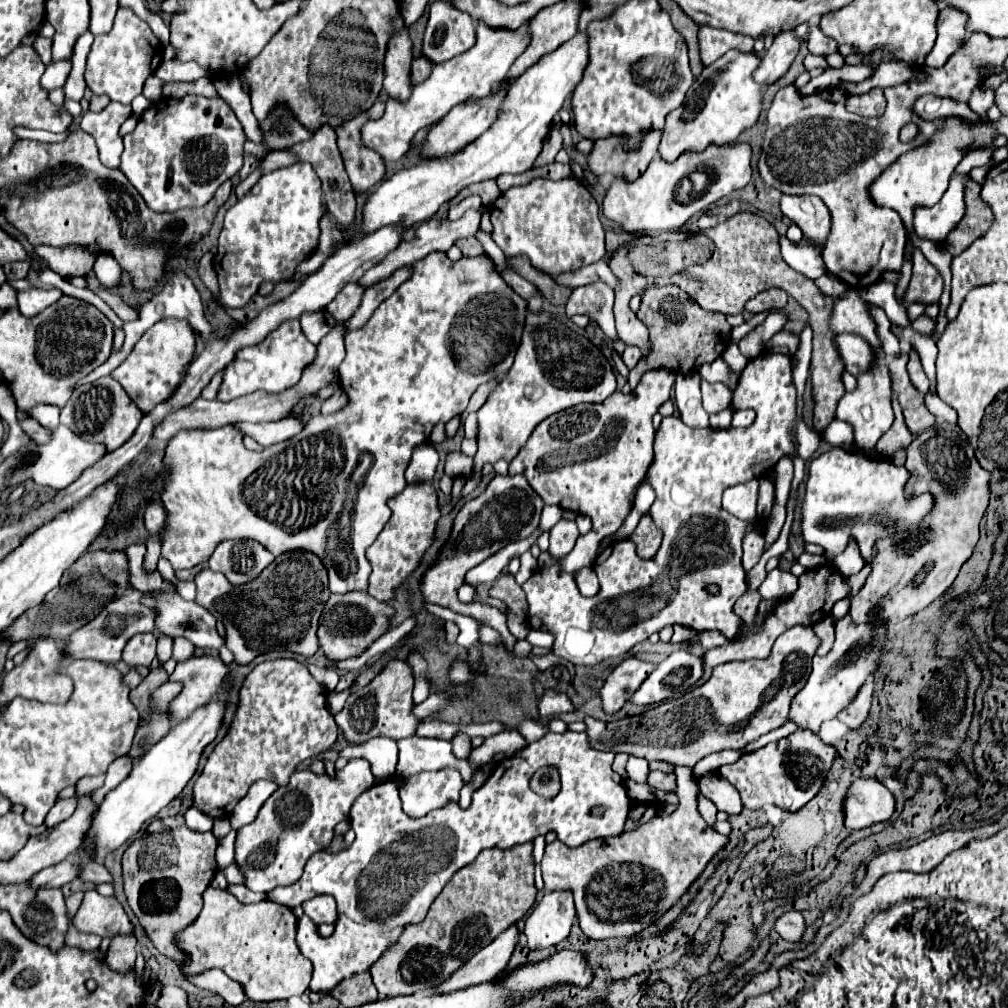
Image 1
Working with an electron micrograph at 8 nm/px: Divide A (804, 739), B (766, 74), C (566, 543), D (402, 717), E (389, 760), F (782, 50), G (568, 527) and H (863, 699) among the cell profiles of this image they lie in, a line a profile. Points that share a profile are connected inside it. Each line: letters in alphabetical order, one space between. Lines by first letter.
A
B F
C G
D
E
H

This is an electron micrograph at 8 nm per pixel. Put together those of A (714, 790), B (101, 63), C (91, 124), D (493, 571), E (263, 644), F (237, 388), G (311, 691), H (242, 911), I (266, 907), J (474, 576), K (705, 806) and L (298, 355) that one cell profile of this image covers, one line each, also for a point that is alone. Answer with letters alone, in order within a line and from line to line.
A
B
C
D J
E
F L
G
H I
K

